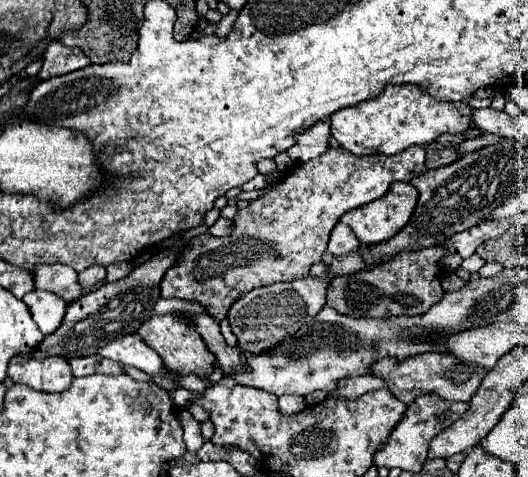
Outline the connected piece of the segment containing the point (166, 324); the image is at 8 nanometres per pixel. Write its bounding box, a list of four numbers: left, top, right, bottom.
[138,314,214,378]

